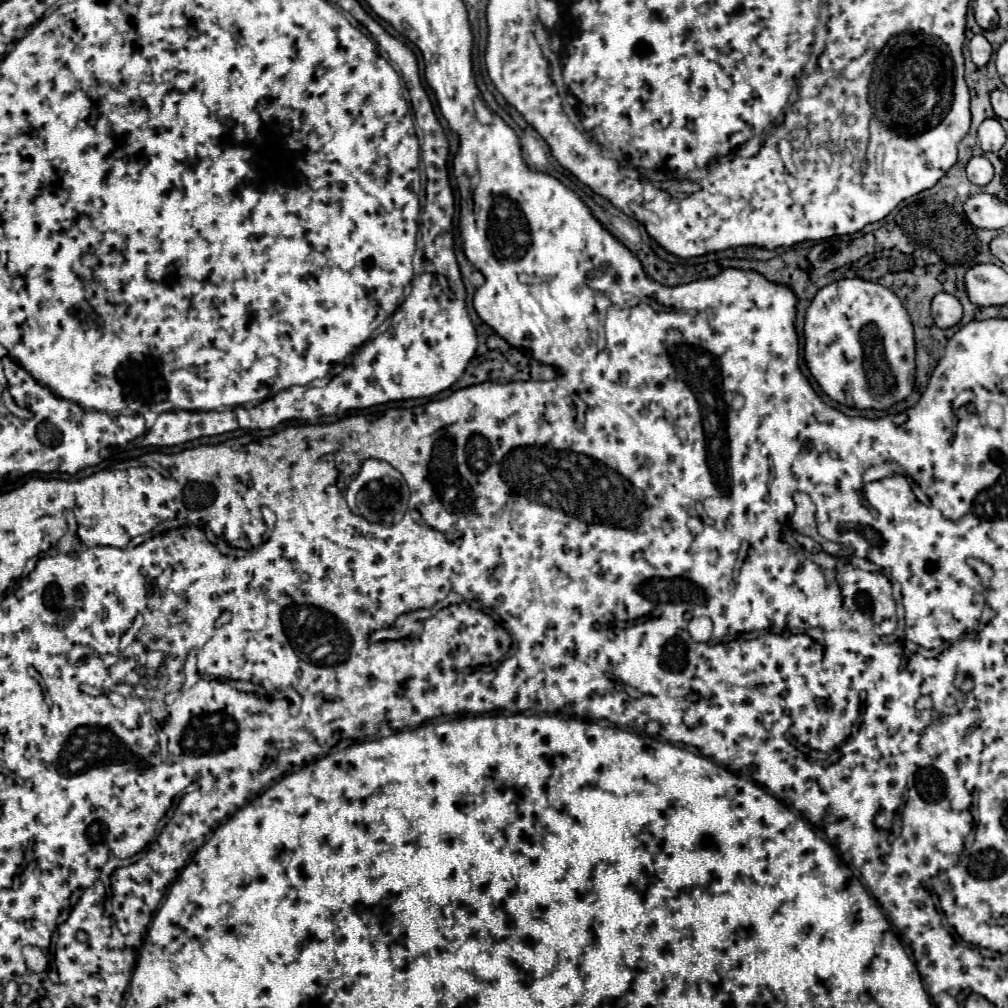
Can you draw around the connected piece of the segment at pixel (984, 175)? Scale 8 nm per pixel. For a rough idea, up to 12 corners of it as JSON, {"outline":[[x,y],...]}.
{"outline":[[972,156],[966,176],[984,186],[992,180],[994,168],[986,156]]}

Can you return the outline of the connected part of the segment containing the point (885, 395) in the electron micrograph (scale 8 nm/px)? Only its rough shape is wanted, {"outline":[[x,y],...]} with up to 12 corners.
{"outline":[[862,278],[816,292],[804,360],[852,408],[914,388],[900,298]]}

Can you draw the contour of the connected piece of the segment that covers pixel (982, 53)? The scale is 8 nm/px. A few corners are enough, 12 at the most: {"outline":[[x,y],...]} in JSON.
{"outline":[[982,34],[972,36],[970,56],[984,68],[992,56],[992,46]]}

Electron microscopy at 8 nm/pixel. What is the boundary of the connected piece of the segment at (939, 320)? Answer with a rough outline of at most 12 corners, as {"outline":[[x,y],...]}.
{"outline":[[952,294],[932,298],[938,328],[950,328],[962,318],[962,304]]}

